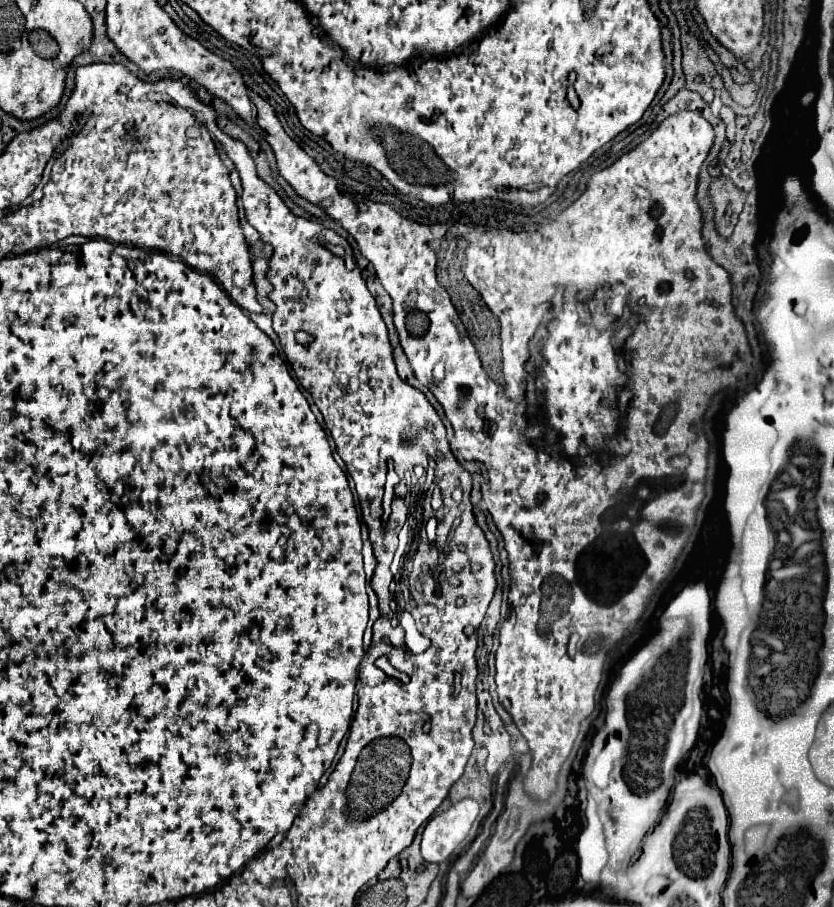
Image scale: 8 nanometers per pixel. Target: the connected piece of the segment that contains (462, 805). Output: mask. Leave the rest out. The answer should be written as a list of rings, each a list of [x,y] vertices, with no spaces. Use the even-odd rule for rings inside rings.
[[[462,799],[444,813],[434,815],[422,833],[422,857],[428,863],[446,861],[456,845],[466,839],[478,809],[480,807],[474,799]]]

